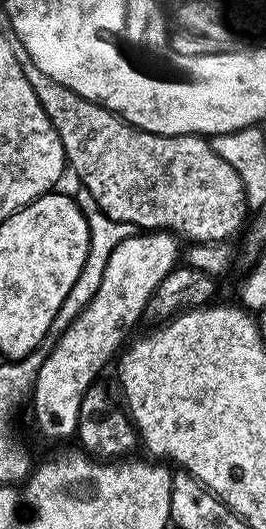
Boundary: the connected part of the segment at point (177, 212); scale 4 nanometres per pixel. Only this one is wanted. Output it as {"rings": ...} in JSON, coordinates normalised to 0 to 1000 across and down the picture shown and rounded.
{"rings":[[[139,130],[128,136],[117,168],[132,168],[147,198],[162,198],[192,236],[207,236],[207,251],[222,251],[256,321],[289,329],[301,352],[357,372],[372,395],[387,395],[402,410],[489,422],[508,433],[632,437],[684,454],[726,452],[711,456],[741,463],[831,459],[887,433],[876,391],[925,389],[914,342],[898,327],[883,327],[883,319],[853,312],[808,282],[793,282],[782,261],[748,255],[586,255],[500,240],[398,202],[297,183],[297,176],[252,168],[252,161],[207,153],[165,134]]]}

